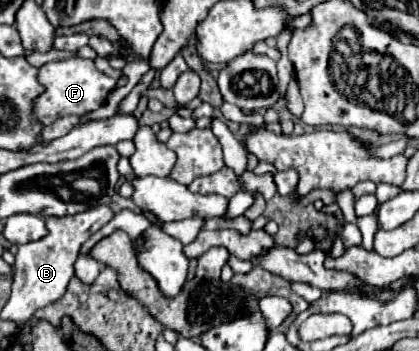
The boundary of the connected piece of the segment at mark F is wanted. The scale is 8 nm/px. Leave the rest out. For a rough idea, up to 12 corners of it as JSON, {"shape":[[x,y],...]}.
{"shape":[[77,56],[41,66],[43,126],[97,110],[117,80]]}

